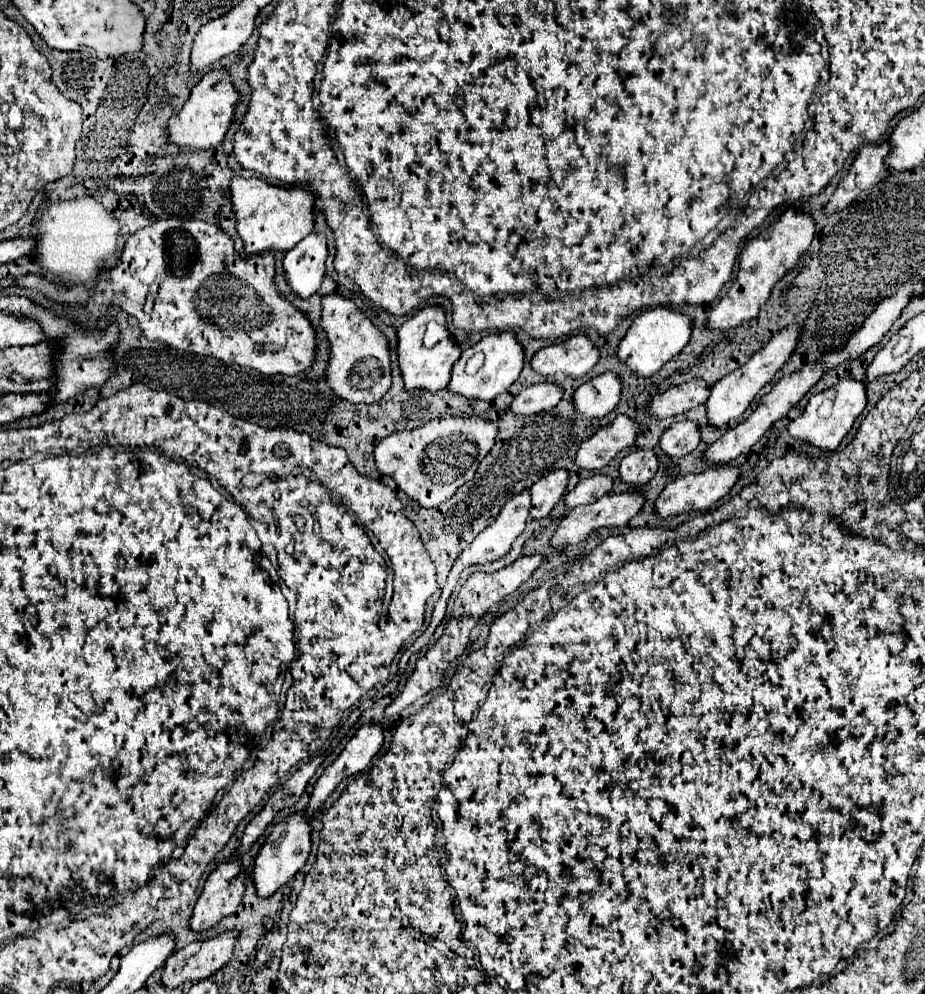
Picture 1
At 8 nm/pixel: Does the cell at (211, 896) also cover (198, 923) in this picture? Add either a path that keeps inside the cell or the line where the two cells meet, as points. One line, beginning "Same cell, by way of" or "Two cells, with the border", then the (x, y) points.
Same cell, by way of (204, 917)

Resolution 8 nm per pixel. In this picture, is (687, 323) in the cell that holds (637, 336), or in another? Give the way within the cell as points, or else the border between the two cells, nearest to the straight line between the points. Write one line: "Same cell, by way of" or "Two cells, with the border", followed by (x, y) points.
Same cell, by way of (662, 334)

